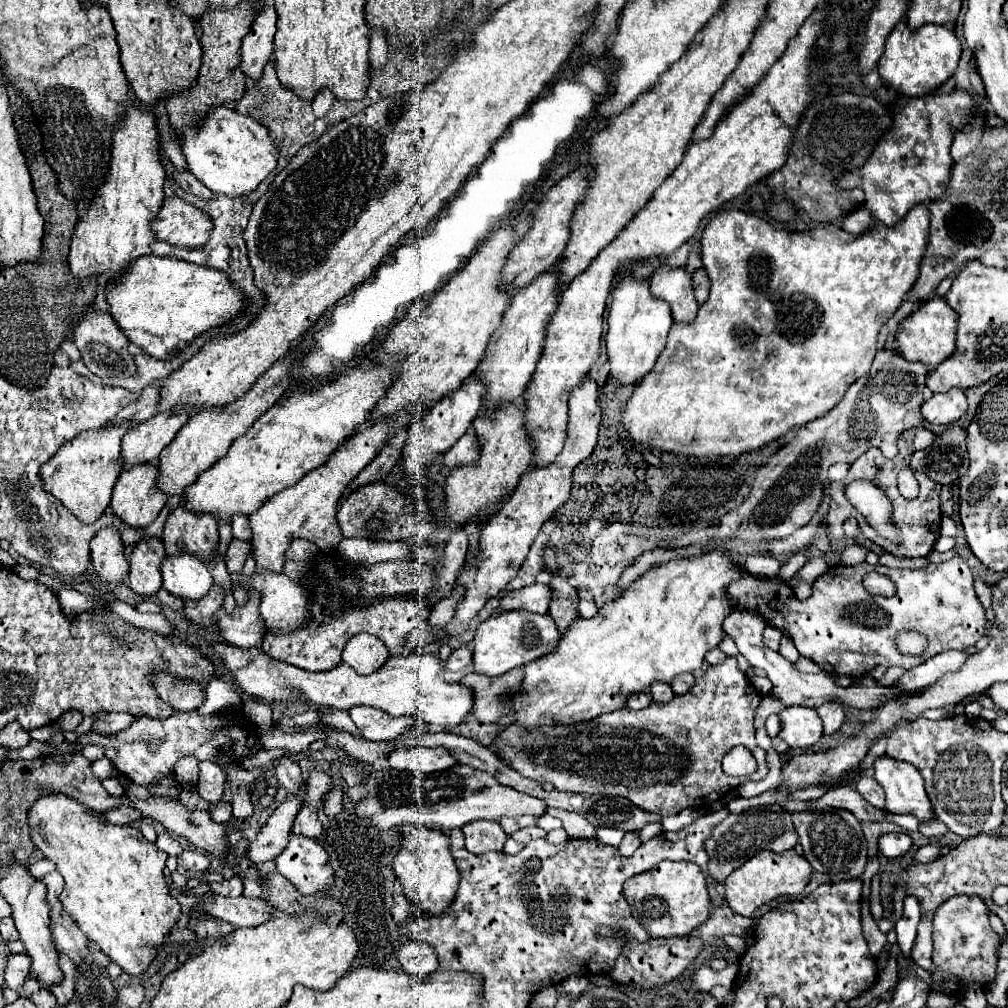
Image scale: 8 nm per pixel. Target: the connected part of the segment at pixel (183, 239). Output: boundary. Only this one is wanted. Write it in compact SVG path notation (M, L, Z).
M170 196L164 200L152 228L160 240L166 240L172 246L196 248L210 240L212 220L194 204L178 196Z

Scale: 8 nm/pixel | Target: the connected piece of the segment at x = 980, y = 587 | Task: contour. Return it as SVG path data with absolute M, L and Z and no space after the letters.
M976 580L976 594L978 594L978 600L984 608L990 608L992 604L992 590L988 584L984 584L982 580Z

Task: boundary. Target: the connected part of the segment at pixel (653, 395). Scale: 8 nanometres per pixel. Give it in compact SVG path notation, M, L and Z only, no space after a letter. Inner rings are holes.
M928 206L912 208L902 222L898 222L894 228L888 228L882 222L876 222L872 230L852 236L844 232L838 226L832 224L820 224L812 228L810 232L786 232L776 230L766 220L746 214L740 210L726 210L710 220L702 234L702 264L710 278L710 296L708 300L698 308L698 316L692 324L672 324L668 334L668 344L664 352L660 354L654 370L646 374L634 388L626 410L622 414L622 424L626 426L626 432L640 444L660 448L664 452L684 456L684 458L720 458L720 456L742 456L746 452L758 450L792 428L804 426L814 418L820 418L828 414L846 394L850 384L854 384L858 378L868 374L874 354L876 354L876 340L878 332L884 326L884 322L898 310L898 306L904 300L904 294L912 288L912 282L918 278L918 266L926 250L928 242L928 222L930 212Z

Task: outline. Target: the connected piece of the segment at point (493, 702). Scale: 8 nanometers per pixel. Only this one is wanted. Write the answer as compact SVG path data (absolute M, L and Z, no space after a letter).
M522 668L514 672L506 672L506 676L490 678L482 674L466 674L460 680L466 688L472 690L474 694L474 706L472 706L472 716L480 722L498 722L506 716L506 708L498 704L504 696L510 696L518 684L522 684Z

